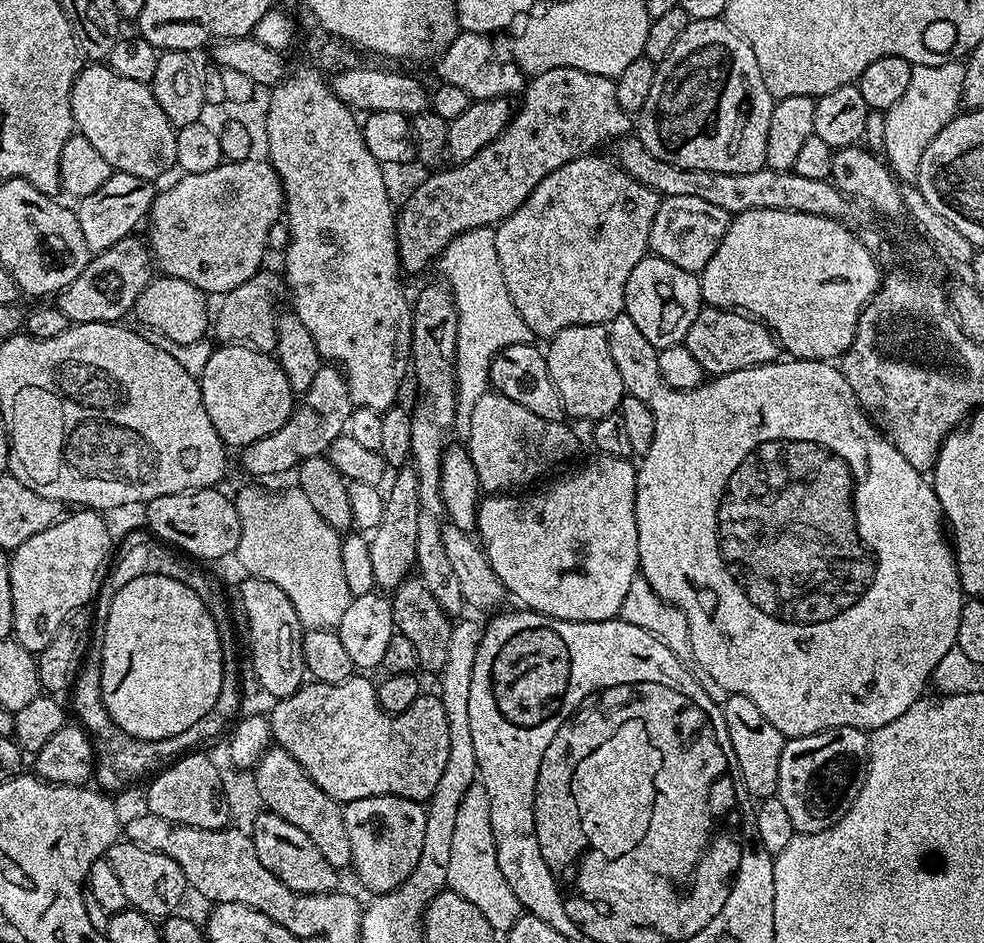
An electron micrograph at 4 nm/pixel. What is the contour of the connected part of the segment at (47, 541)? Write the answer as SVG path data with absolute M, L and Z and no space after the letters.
M99 511L73 512L76 512L73 516L72 513L65 515L54 526L42 530L42 534L26 538L10 556L12 636L34 654L50 646L50 638L58 634L58 626L62 626L71 612L85 607L93 599L100 567L108 551L114 548Z

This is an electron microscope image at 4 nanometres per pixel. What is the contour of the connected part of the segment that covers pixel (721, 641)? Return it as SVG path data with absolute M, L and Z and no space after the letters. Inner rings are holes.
M622 311L606 327L610 342L610 354L614 357L614 366L618 366L618 374L622 374L622 382L627 395L646 402L646 406L650 406L650 410L654 414L654 442L650 442L650 450L646 450L646 454L639 461L636 470L636 521L638 522L640 572L646 578L646 582L650 582L650 586L654 586L654 594L658 594L665 602L673 604L674 607L682 610L682 614L686 614L690 626L692 660L695 663L700 663L701 669L699 668L699 671L705 676L714 678L714 682L718 682L718 686L722 686L731 695L750 698L754 702L754 706L758 706L758 710L762 710L762 714L766 714L766 718L770 718L770 722L774 722L774 726L778 726L778 730L786 738L818 734L822 730L830 730L838 726L854 726L855 728L871 730L886 726L886 722L894 722L894 718L902 718L902 714L906 714L906 710L910 710L910 706L914 706L914 702L925 695L932 679L934 666L938 666L938 661L946 655L946 650L956 647L958 622L966 603L964 589L960 586L960 575L956 569L954 548L946 535L944 512L940 509L936 492L926 479L925 473L910 466L910 462L906 462L906 458L902 458L902 454L898 454L895 446L868 419L868 414L861 408L854 390L850 390L850 382L846 382L843 371L835 363L822 360L780 358L771 364L759 364L753 368L728 372L724 376L712 376L705 379L704 383L697 388L678 390L670 387L662 378L656 357L658 350L650 342L646 342L646 338L642 338L638 326L634 326L634 318L630 318L627 312Z

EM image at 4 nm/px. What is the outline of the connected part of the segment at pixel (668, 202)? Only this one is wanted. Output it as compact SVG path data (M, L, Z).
M665 196L661 199L650 226L648 247L651 255L666 262L674 262L674 266L687 272L699 274L706 262L714 258L714 250L718 250L718 242L722 242L726 234L729 219L729 212L713 206L711 202L699 198Z

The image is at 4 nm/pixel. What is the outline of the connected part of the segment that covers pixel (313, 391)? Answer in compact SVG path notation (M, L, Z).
M321 366L301 400L304 401L293 407L288 421L274 430L274 434L266 434L266 438L250 442L239 453L240 464L250 475L280 476L283 472L291 473L306 458L325 455L334 438L345 435L354 405L348 394L344 373L339 368Z

